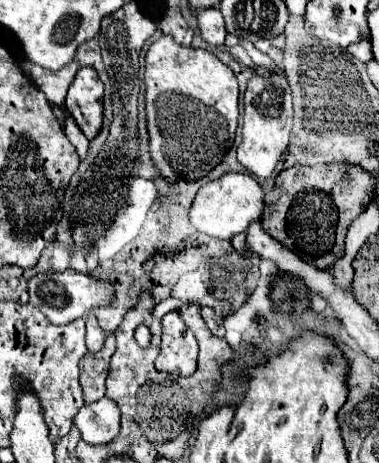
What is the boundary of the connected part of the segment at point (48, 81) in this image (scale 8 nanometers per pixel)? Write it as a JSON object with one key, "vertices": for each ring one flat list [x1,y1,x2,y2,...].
{"vertices":[[73,59,69,65,65,65,63,69,55,71,55,73,49,73,45,69,41,69,39,65,35,63,23,63,23,73,27,73,27,77,31,77,31,81,35,83,35,87,39,91,45,93,47,101,51,105,57,105,57,107,63,107,63,101,65,101,65,95,67,95,67,89,79,69,77,61]]}

